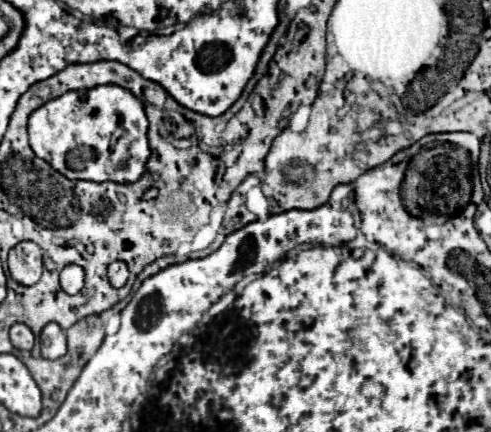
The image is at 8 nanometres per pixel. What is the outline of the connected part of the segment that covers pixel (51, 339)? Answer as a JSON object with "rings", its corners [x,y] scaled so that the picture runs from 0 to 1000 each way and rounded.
{"rings":[[[102,745],[86,764],[81,792],[86,792],[86,824],[90,829],[110,833],[110,829],[122,829],[134,819],[134,773],[114,745]]]}

